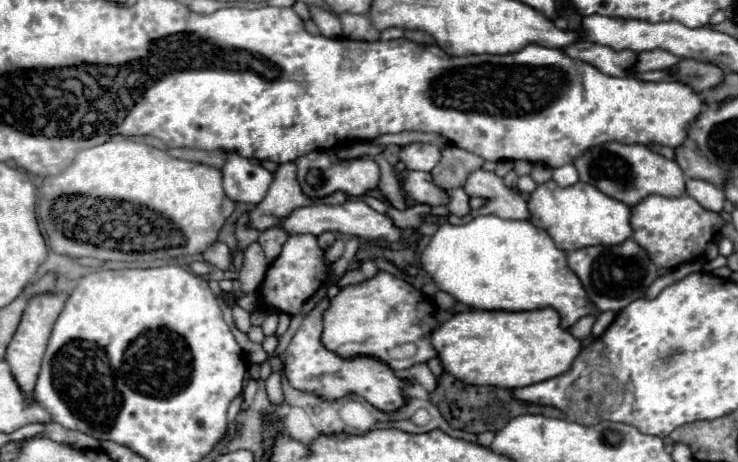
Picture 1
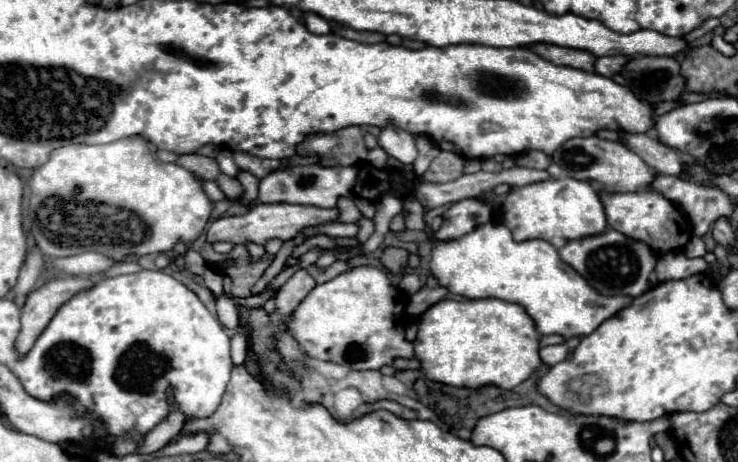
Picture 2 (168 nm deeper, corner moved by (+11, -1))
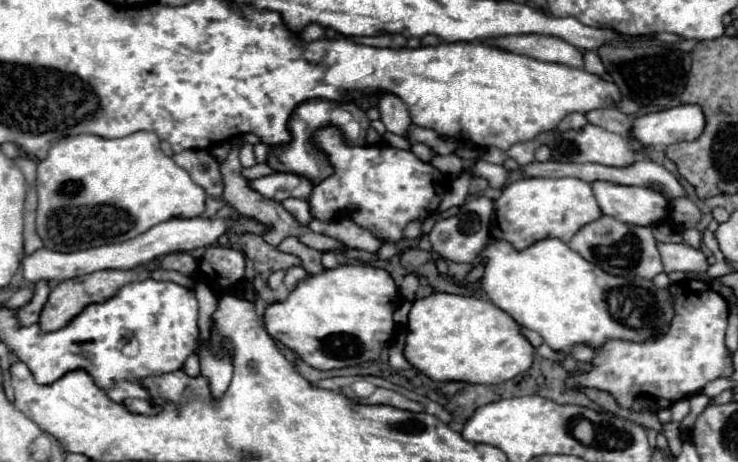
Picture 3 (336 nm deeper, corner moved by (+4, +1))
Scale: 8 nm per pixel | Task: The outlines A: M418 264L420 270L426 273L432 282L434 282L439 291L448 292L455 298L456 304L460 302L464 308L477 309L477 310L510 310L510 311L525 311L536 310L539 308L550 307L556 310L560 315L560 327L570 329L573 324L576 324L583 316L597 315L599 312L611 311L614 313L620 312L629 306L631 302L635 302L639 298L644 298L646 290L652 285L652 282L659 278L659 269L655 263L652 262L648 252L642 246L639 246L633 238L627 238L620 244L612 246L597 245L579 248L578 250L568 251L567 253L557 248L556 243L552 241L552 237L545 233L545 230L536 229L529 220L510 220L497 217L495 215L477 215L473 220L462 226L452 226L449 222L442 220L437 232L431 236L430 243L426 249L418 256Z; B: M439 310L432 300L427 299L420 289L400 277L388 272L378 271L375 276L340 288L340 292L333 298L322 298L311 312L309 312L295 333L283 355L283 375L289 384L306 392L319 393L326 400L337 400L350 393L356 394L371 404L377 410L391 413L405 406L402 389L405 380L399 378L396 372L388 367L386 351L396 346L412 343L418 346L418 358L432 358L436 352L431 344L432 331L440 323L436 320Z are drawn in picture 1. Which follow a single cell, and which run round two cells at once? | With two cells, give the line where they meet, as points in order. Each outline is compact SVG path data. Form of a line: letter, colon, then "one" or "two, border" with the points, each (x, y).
A: two, border (567, 253), (567, 264), (581, 282), (597, 312)
B: two, border (329, 299), (321, 318), (321, 343), (344, 359), (368, 355), (383, 362)

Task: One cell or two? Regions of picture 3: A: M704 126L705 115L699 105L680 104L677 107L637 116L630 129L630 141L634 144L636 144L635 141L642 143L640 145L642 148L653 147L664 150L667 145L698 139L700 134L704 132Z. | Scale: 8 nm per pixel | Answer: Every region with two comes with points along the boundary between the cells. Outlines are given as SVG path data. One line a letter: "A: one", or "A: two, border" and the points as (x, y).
A: one

